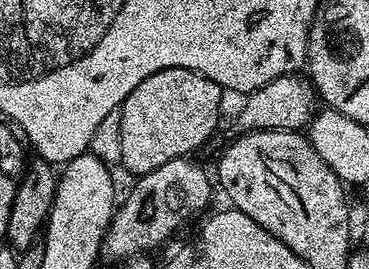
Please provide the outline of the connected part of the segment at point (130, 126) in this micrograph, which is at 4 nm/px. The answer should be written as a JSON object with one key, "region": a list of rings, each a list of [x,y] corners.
{"region":[[[164,68],[160,72],[156,72],[152,76],[148,76],[148,80],[140,80],[140,84],[136,84],[136,88],[132,88],[132,92],[122,101],[120,116],[120,156],[122,157],[121,169],[131,170],[134,176],[141,176],[152,172],[156,168],[160,168],[160,164],[168,164],[177,158],[184,158],[193,155],[193,150],[198,150],[210,137],[214,134],[214,129],[218,126],[218,109],[222,106],[222,97],[224,91],[221,86],[217,86],[212,80],[208,80],[208,76],[200,76],[200,72],[189,70],[188,68]]]}

